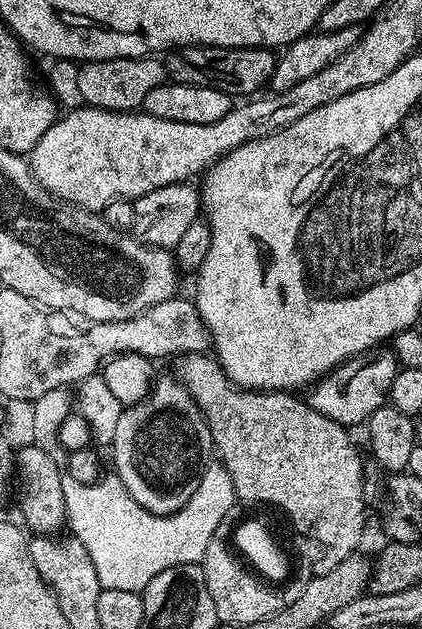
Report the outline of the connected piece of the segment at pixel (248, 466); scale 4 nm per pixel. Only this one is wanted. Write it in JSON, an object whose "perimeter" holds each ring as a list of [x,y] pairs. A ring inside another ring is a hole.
{"perimeter":[[[209,352],[183,353],[173,362],[173,376],[192,395],[208,423],[214,440],[217,460],[232,479],[234,496],[242,501],[267,501],[290,516],[290,521],[302,533],[307,533],[315,546],[328,551],[328,561],[321,571],[332,571],[336,563],[359,548],[362,532],[366,529],[366,504],[368,498],[364,483],[368,473],[362,470],[362,457],[350,438],[347,426],[320,415],[310,406],[309,400],[290,391],[259,391],[242,389],[226,377],[217,357]]]}

